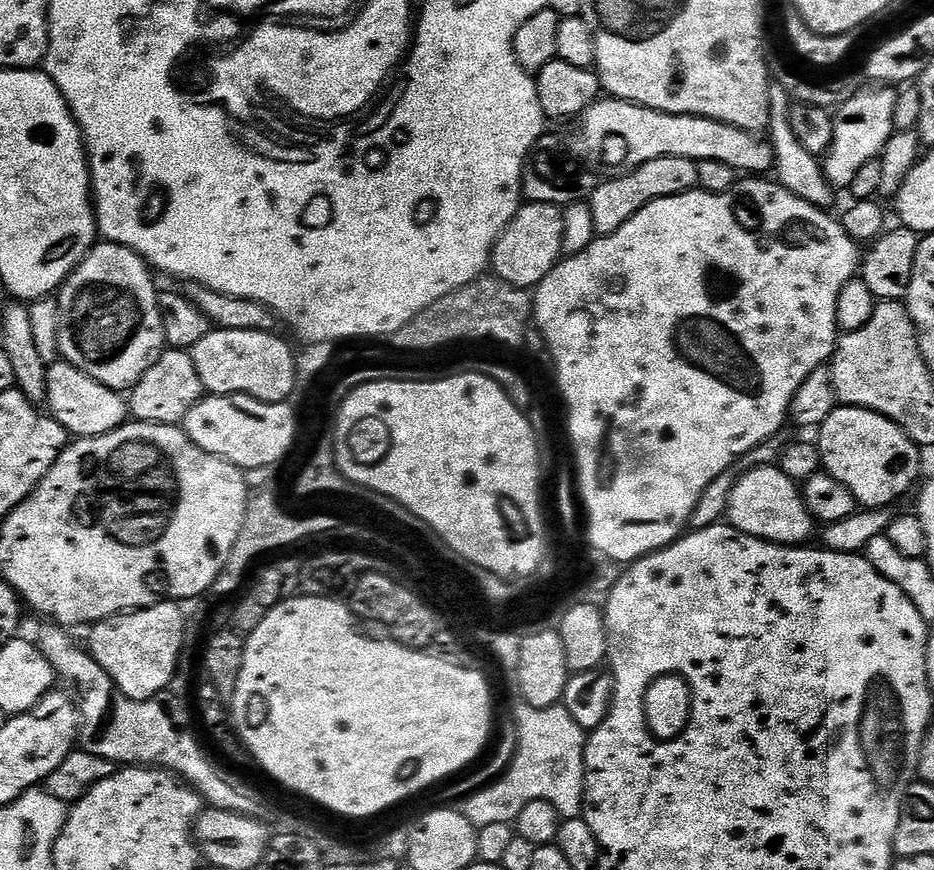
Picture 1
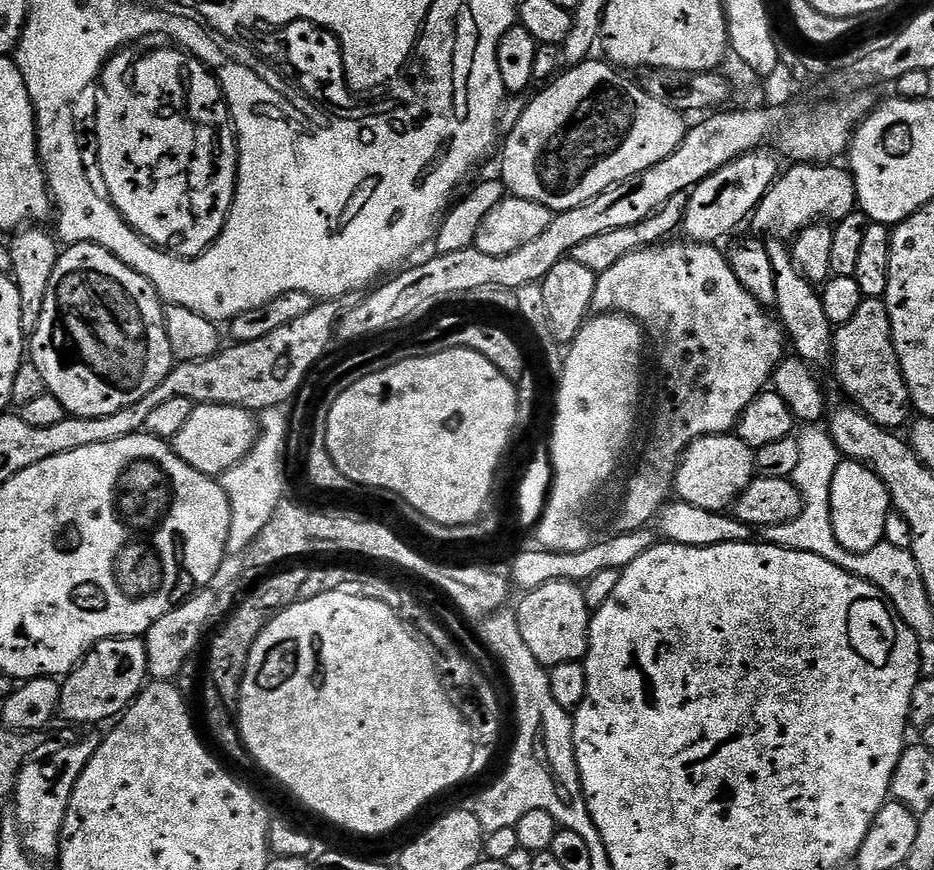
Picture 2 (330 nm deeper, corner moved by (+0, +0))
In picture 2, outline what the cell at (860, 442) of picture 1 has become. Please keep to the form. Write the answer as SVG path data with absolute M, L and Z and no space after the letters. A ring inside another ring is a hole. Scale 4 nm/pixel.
M841 459L838 470L834 470L834 482L830 482L830 510L834 538L853 556L867 557L876 547L884 544L884 527L893 507L888 488L878 478L875 468L860 464L857 460Z

